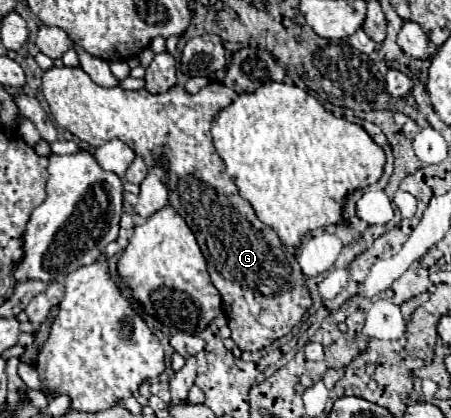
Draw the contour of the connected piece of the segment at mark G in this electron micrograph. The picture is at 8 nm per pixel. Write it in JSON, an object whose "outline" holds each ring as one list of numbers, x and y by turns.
{"outline":[[51,67,43,73,43,95,51,107,51,115,57,125,71,131,77,139,85,141,91,147,101,147,111,139,121,139,127,143,137,155,143,157,147,167,163,165,169,177,169,205,185,217,189,229,193,231,197,243,203,245,207,257,207,271,211,275,211,283,217,287,223,299,223,311,229,319,231,339,243,351,259,351,271,345,275,339,287,335,311,307,311,295,305,285,305,275,293,255,287,249,277,233,263,225,251,203,247,203,235,183,227,177,221,157,217,155,211,139,211,123,213,117,227,105,233,103,235,91,227,89,219,81,211,81,207,87,199,89,195,95,187,93,179,85,173,85,165,93,149,93,145,89,127,91,121,87,99,87,89,79,89,75,81,67]]}

